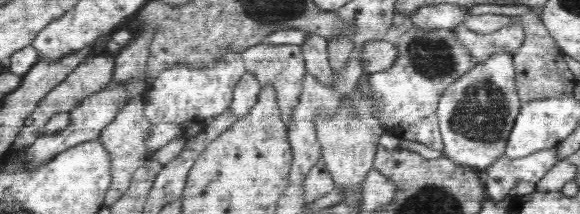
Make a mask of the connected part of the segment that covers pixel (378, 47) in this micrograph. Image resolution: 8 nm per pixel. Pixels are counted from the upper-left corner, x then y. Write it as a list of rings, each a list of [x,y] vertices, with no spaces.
[[[386,40],[366,41],[361,54],[363,73],[368,75],[388,71],[398,58],[397,46]]]

